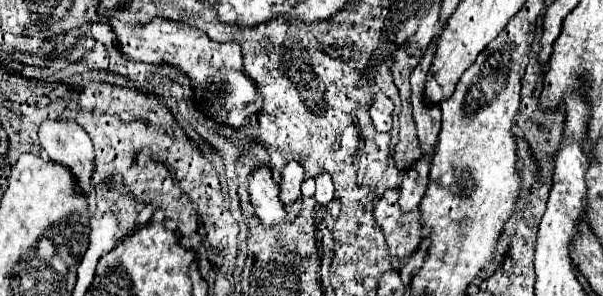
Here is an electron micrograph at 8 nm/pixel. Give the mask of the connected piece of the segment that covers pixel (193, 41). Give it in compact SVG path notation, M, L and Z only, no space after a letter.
M110 19L110 25L118 37L118 49L126 57L142 63L168 63L180 69L194 85L194 103L212 121L242 129L248 127L250 119L260 113L262 97L258 95L254 81L244 73L240 45L236 41L218 43L208 39L202 31L170 19L154 19L150 25L142 27Z

